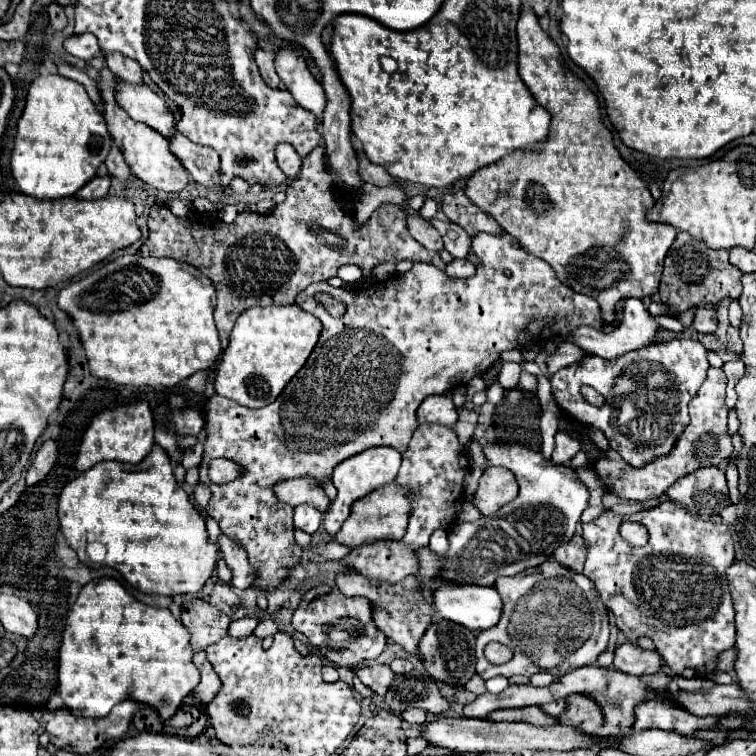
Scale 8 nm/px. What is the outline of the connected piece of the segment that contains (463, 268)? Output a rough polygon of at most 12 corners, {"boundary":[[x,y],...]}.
{"boundary":[[453,259],[445,271],[453,277],[475,275],[469,259]]}

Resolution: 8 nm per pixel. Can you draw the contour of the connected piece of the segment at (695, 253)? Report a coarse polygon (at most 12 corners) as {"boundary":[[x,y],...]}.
{"boundary":[[679,233],[659,285],[673,317],[739,299],[727,251]]}

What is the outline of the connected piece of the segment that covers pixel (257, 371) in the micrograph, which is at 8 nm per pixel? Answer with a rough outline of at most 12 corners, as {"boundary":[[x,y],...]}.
{"boundary":[[299,305],[251,307],[215,391],[273,403],[317,345]]}

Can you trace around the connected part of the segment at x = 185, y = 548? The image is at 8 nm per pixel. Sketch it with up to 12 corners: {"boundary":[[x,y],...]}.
{"boundary":[[159,445],[60,494],[65,541],[143,593],[195,595],[219,547]]}

